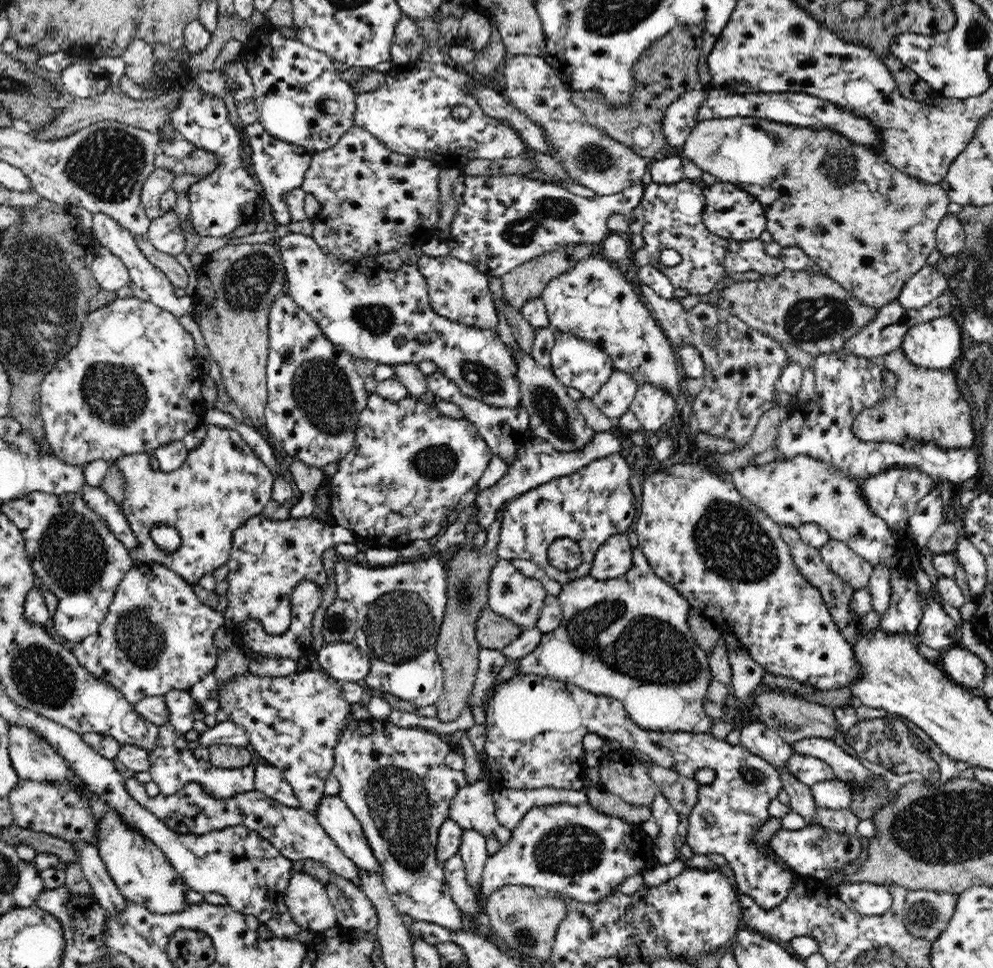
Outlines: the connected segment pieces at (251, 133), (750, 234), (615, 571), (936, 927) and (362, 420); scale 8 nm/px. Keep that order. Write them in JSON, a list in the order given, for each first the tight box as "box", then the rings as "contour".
[{"box":[242,121,313,226],"contour":[[[259,121],[243,127],[242,133],[250,153],[248,155],[248,159],[251,162],[250,171],[254,174],[261,194],[263,194],[263,198],[266,199],[269,206],[265,213],[274,224],[285,224],[286,226],[291,222],[291,216],[287,204],[280,198],[282,198],[284,192],[301,186],[306,171],[310,166],[313,153],[306,151],[306,148],[295,146],[270,136]]]},{"box":[702,180,767,241],"contour":[[[718,180],[712,186],[702,189],[702,194],[705,198],[702,222],[710,232],[725,239],[748,241],[759,239],[760,234],[767,229],[767,218],[762,205],[754,196],[740,190],[735,184]]]},{"box":[589,534,633,580],"contour":[[[625,534],[611,536],[598,548],[589,574],[596,580],[625,575],[632,568],[633,547]]]},{"box":[904,890,957,942],"contour":[[[907,890],[904,924],[918,938],[934,942],[948,926],[956,908],[957,895],[930,890]]]},{"box":[330,392,492,550],"contour":[[[370,392],[366,410],[358,418],[354,446],[330,478],[330,520],[351,530],[367,549],[399,550],[414,540],[434,542],[452,522],[462,496],[480,481],[492,457],[490,447],[468,419],[446,416],[428,401],[414,397],[391,401]]]}]

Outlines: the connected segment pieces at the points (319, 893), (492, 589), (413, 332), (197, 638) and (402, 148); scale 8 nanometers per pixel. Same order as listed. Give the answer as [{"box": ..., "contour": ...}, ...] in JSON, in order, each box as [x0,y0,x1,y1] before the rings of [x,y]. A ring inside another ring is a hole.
[{"box":[285,870,337,932],"contour":[[[303,870],[293,871],[285,894],[293,921],[310,932],[325,931],[337,925],[336,909],[327,894],[324,883]]]},{"box":[488,559,547,629],"contour":[[[500,559],[496,562],[495,568],[492,568],[488,581],[489,608],[496,615],[508,618],[522,629],[536,627],[546,597],[547,592],[542,583],[537,578],[524,576],[514,562]]]},{"box":[274,233,522,408],"contour":[[[286,233],[285,236],[279,238],[274,242],[275,245],[280,250],[280,258],[282,263],[284,263],[284,268],[286,271],[286,294],[292,297],[292,300],[301,306],[317,323],[318,326],[323,330],[328,340],[331,340],[340,349],[349,352],[356,360],[375,360],[379,364],[408,364],[430,360],[436,365],[438,365],[438,370],[448,377],[452,382],[455,382],[459,389],[466,395],[476,400],[480,400],[484,404],[489,404],[492,406],[497,406],[498,408],[516,408],[516,406],[521,406],[522,393],[520,393],[520,381],[516,377],[516,361],[514,357],[510,354],[508,346],[502,342],[501,338],[498,337],[498,333],[494,333],[492,329],[482,329],[469,327],[468,325],[460,324],[453,320],[448,320],[439,314],[436,314],[432,310],[431,304],[429,303],[429,290],[427,288],[427,281],[425,276],[419,271],[417,265],[407,265],[403,264],[400,268],[396,270],[385,270],[382,266],[372,263],[371,265],[365,266],[361,262],[357,261],[340,261],[340,259],[334,259],[330,257],[324,249],[318,247],[318,243],[314,241],[312,237],[302,235],[301,233]]]},{"box":[72,563,224,705],"contour":[[[144,563],[128,569],[99,630],[77,643],[72,651],[80,666],[98,680],[108,682],[123,692],[125,699],[136,705],[147,696],[162,696],[170,691],[189,692],[207,672],[214,669],[217,656],[214,635],[224,625],[223,614],[204,605],[191,583],[164,564]]]},{"box":[353,61,526,168],"contour":[[[425,61],[407,65],[394,65],[386,74],[385,84],[372,92],[356,92],[356,108],[353,114],[355,124],[372,134],[381,144],[393,152],[428,159],[440,168],[464,167],[471,160],[500,160],[512,158],[524,153],[526,146],[518,132],[506,122],[484,114],[478,101],[465,90],[481,84],[481,78],[459,70],[452,63],[433,64]],[[467,106],[471,110],[466,120],[452,117],[452,108]]]}]

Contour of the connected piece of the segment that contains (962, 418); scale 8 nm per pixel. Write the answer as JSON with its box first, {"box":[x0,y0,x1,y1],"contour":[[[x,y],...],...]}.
{"box":[853,349,974,449],"contour":[[[901,349],[889,352],[884,356],[884,371],[890,370],[897,376],[897,385],[893,391],[886,390],[884,398],[878,406],[864,408],[853,422],[853,433],[866,442],[894,441],[900,444],[907,440],[918,440],[922,443],[934,443],[946,449],[971,448],[974,442],[974,429],[972,429],[972,416],[970,406],[962,398],[960,389],[956,386],[957,375],[951,369],[934,370],[922,368],[912,364]]]}

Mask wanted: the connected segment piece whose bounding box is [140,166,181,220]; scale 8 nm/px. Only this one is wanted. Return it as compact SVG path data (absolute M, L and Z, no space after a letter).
M176 166L175 169L174 173L174 171L170 171L170 169L155 168L154 172L152 172L146 182L144 182L144 186L140 192L140 201L142 201L144 211L146 211L146 215L148 215L150 220L154 220L164 213L160 211L159 202L162 194L170 189L177 172L181 171L178 166Z

